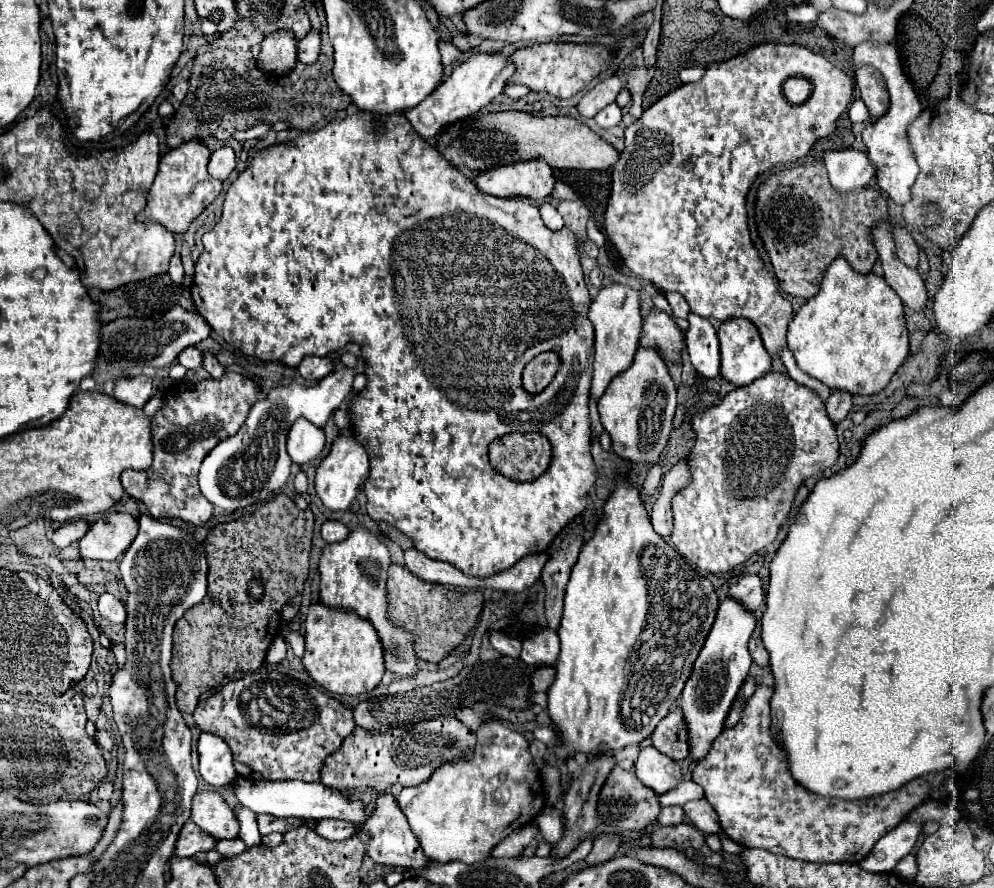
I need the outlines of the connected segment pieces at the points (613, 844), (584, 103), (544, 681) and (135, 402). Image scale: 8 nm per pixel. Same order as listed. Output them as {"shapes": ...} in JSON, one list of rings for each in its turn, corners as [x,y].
{"shapes":[[[[604,836],[604,838],[596,840],[592,852],[586,856],[586,864],[596,866],[596,864],[602,864],[602,862],[614,858],[618,846],[620,846],[620,842],[616,838],[612,838],[612,836]]],[[[614,74],[614,76],[608,76],[606,80],[598,82],[592,90],[588,90],[580,102],[578,102],[578,112],[584,116],[584,118],[592,118],[596,116],[604,106],[612,104],[618,96],[618,92],[622,90],[622,82],[620,78]]],[[[552,666],[538,668],[532,674],[532,688],[534,688],[534,692],[548,692],[548,688],[554,682],[554,678],[556,678],[556,670]]],[[[130,376],[130,378],[120,378],[114,382],[112,398],[116,398],[122,404],[142,408],[148,398],[152,396],[152,378],[150,376]]]]}

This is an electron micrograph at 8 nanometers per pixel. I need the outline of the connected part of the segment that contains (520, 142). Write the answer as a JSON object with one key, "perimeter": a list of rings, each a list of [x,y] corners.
{"perimeter":[[[526,112],[474,114],[446,126],[436,136],[438,152],[454,166],[486,170],[530,158],[542,158],[554,170],[608,170],[618,152],[588,126],[568,116],[534,116]]]}

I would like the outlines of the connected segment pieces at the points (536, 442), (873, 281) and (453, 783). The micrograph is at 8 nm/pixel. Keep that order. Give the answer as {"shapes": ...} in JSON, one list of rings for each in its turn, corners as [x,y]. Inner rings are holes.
{"shapes":[[[[506,434],[490,444],[490,462],[504,476],[524,482],[538,478],[550,464],[550,442],[542,434]]],[[[836,258],[824,272],[818,294],[790,320],[788,348],[800,370],[828,388],[878,394],[910,354],[904,306],[882,276],[860,274],[848,260]]],[[[496,718],[484,720],[476,736],[478,736],[478,742],[472,756],[458,758],[458,760],[454,758],[452,762],[442,764],[430,776],[430,780],[412,788],[402,788],[400,794],[396,794],[396,802],[400,810],[412,824],[412,830],[418,836],[418,842],[430,860],[436,860],[436,862],[460,860],[464,864],[484,862],[490,858],[492,848],[498,846],[514,828],[530,824],[536,818],[536,814],[540,814],[540,810],[544,808],[544,792],[542,792],[540,774],[528,750],[530,742],[520,732],[504,726]],[[482,746],[490,746],[488,752],[484,752]]]]}

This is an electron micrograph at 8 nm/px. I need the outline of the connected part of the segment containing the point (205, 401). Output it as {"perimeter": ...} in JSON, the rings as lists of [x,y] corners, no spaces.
{"perimeter":[[[226,372],[222,380],[204,378],[196,384],[176,384],[164,396],[162,408],[152,418],[154,462],[148,470],[126,470],[120,480],[128,496],[140,500],[152,518],[178,518],[190,526],[202,526],[212,518],[214,506],[198,488],[198,468],[204,456],[222,440],[236,434],[250,408],[266,394],[246,376]]]}

